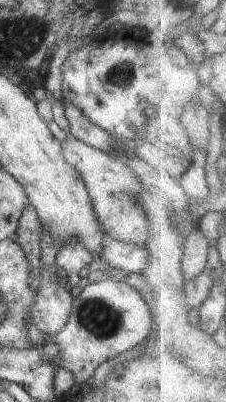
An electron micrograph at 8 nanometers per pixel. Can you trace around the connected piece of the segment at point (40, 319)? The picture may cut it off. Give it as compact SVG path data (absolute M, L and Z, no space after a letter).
M49 272L42 277L30 314L32 324L35 324L41 332L53 336L66 325L74 298L68 290L51 282Z

